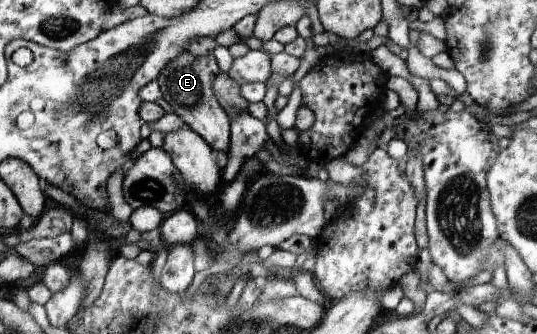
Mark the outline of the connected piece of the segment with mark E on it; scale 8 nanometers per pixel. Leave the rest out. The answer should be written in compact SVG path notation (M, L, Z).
M187 49L167 63L156 82L162 98L171 105L173 113L179 114L187 126L201 135L213 150L227 152L230 145L230 121L213 91L213 81L219 72L220 67L214 54L195 57Z

